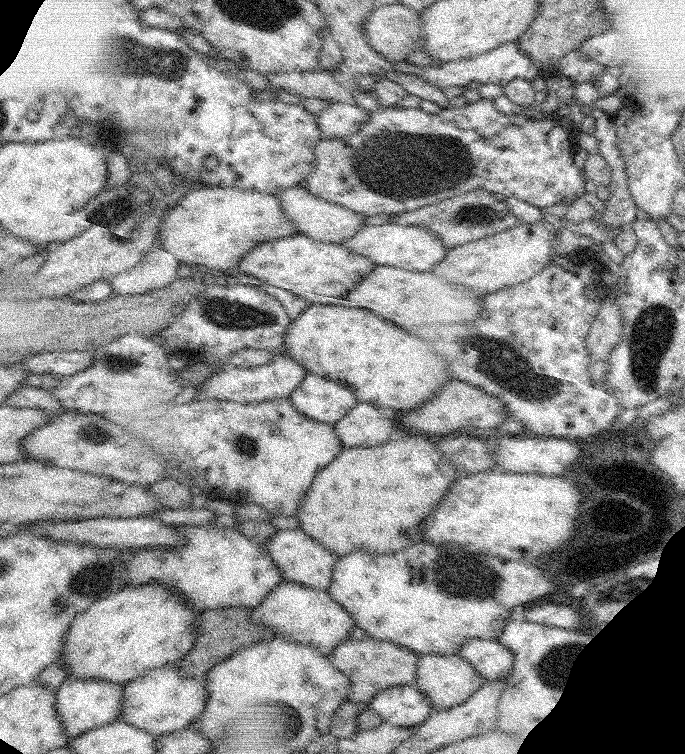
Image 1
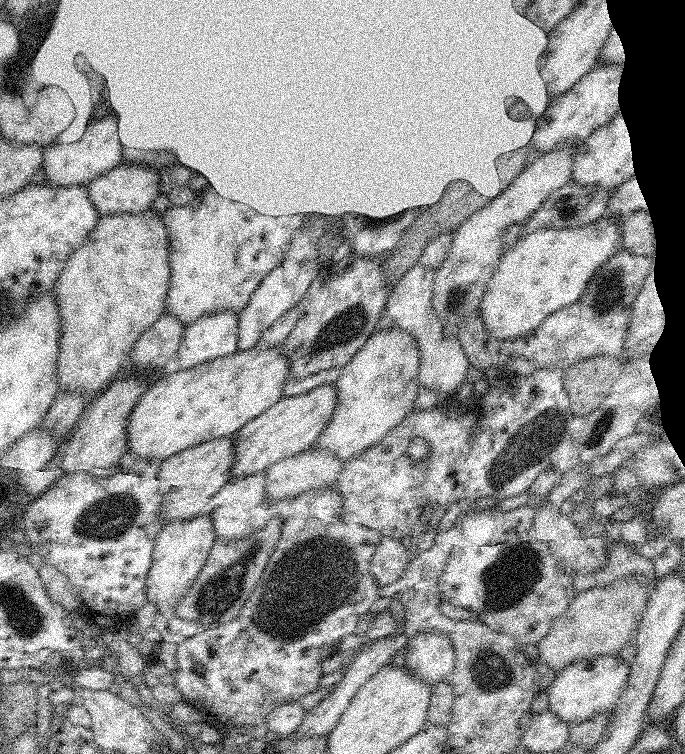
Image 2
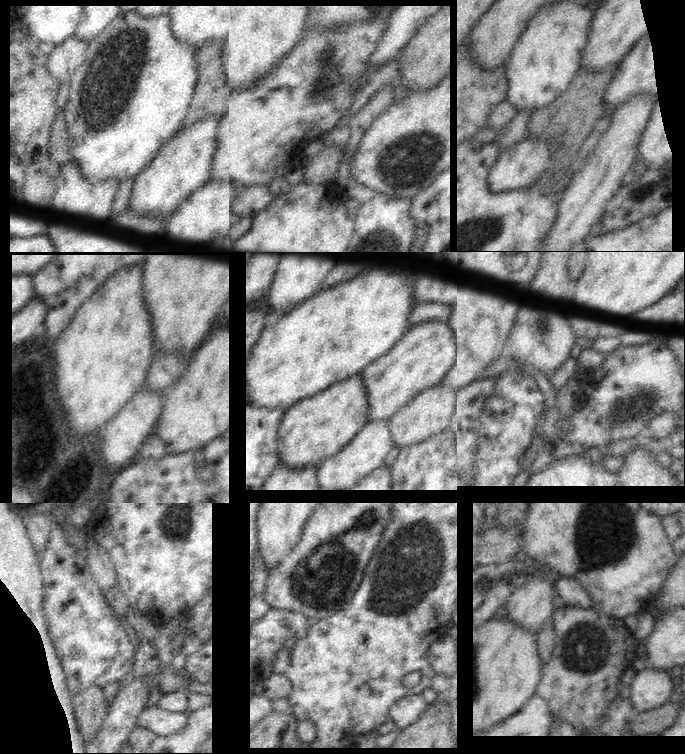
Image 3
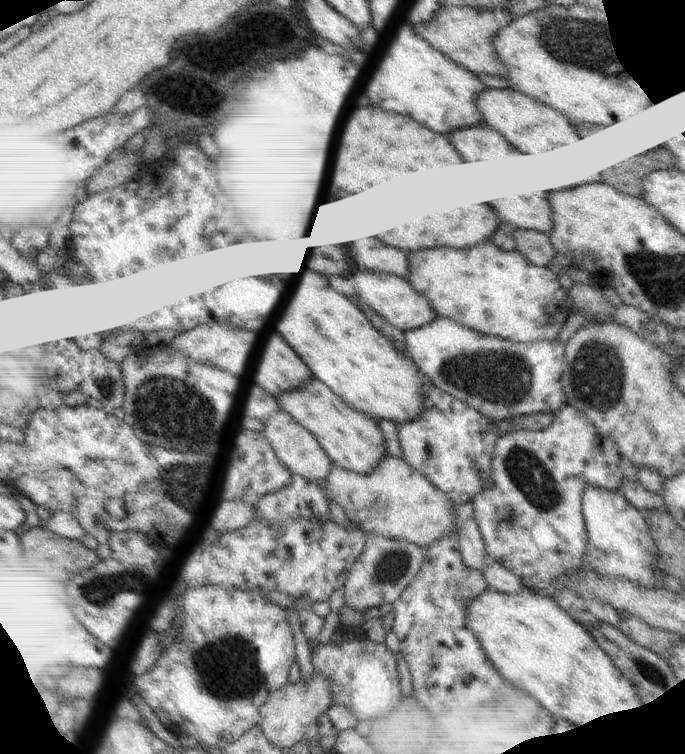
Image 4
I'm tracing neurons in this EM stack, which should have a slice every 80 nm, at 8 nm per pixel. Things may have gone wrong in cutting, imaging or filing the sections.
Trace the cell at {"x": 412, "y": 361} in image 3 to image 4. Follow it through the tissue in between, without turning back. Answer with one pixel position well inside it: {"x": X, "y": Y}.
{"x": 353, "y": 440}

